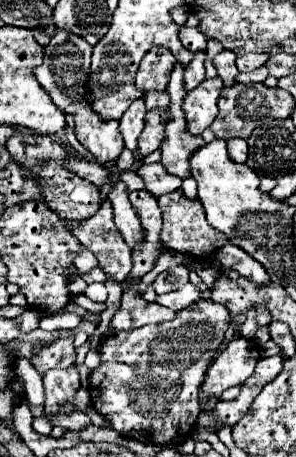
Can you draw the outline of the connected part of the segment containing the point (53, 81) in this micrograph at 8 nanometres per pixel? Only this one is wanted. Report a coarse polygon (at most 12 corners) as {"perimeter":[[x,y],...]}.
{"perimeter":[[48,44],[34,70],[52,102],[72,114],[76,138],[98,164],[124,148],[118,120],[88,102],[92,46]]}

